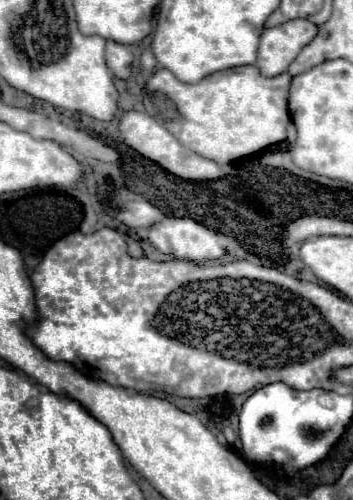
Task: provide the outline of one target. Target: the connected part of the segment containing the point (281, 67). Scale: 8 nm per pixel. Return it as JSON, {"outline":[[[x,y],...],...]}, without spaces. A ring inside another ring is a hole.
{"outline":[[[305,18],[289,20],[281,26],[267,28],[261,34],[255,66],[263,76],[279,76],[317,34],[317,26]]]}

